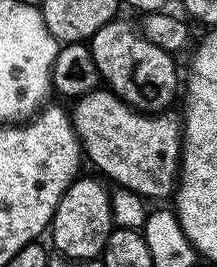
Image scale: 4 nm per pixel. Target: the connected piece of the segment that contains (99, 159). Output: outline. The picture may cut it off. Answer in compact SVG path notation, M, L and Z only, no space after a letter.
M109 89L93 90L74 100L73 107L75 111L70 112L70 117L75 124L75 134L79 137L82 154L91 158L91 163L97 170L104 171L99 173L106 176L112 184L115 182L119 187L142 195L147 201L170 200L174 196L183 154L183 124L180 116L174 115L174 110L164 109L158 113L137 111L122 99L118 99Z

